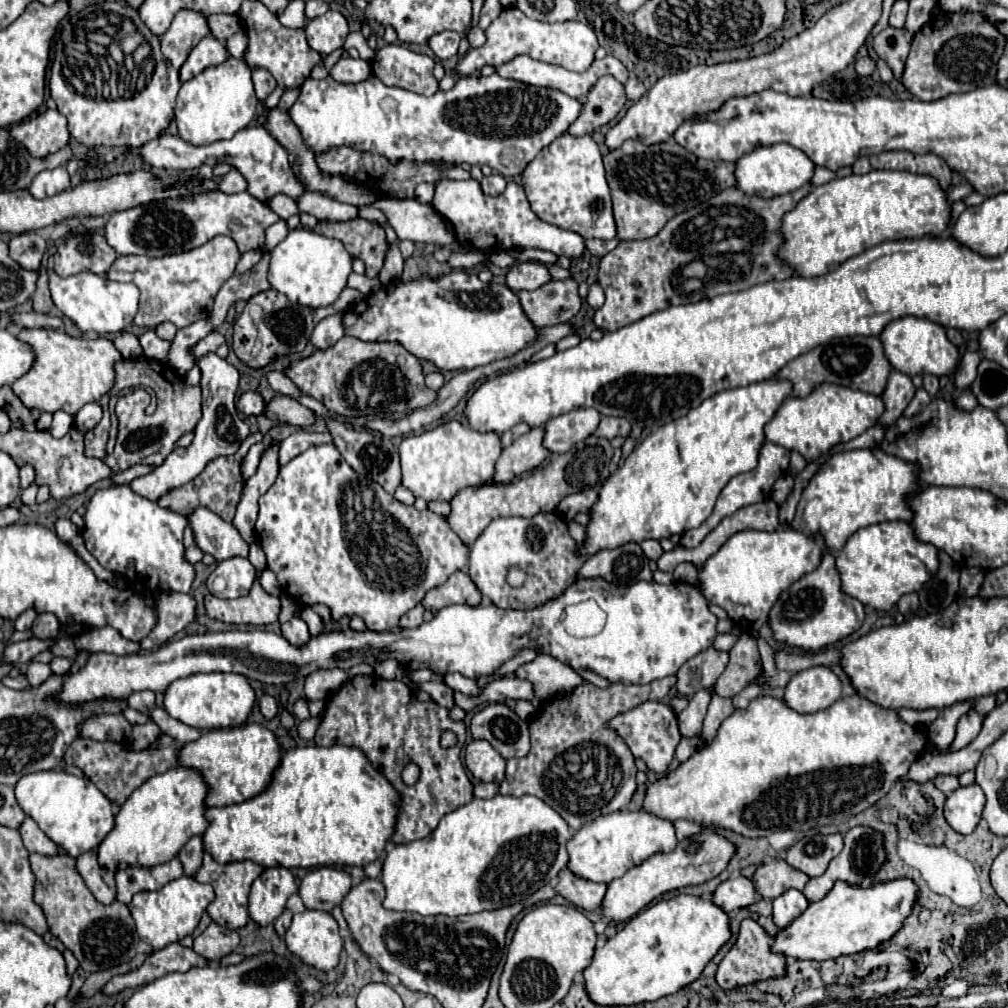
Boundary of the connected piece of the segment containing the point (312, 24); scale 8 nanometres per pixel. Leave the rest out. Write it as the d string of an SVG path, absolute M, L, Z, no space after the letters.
M326 11L324 15L310 19L304 27L308 45L320 55L330 55L344 45L348 37L348 21L340 11Z

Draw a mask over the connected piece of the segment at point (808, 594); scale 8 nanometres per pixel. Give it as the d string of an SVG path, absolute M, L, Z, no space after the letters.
M826 551L820 559L820 565L812 573L794 581L786 591L782 591L778 603L774 603L774 607L770 609L768 625L778 643L802 651L818 651L858 631L862 619L864 619L864 605L842 593L840 575L834 565L834 555Z

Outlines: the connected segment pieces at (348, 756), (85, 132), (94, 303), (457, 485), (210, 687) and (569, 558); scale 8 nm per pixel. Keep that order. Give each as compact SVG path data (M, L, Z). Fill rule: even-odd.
M294 747L286 749L280 759L280 767L274 769L270 785L256 797L228 805L228 807L208 807L206 819L208 829L202 833L204 851L212 855L214 861L254 861L262 867L320 867L320 865L368 865L376 861L386 843L390 841L396 825L400 795L376 771L366 755L356 747Z
M104 1L76 13L62 29L48 87L58 111L68 119L70 135L78 143L86 147L128 147L158 137L170 125L181 84L179 74L169 74L168 63L160 53L160 39L140 21L138 11L120 1ZM118 17L130 19L150 49L142 53L138 49L130 55L132 63L118 63L112 69L108 47L112 47L112 19Z
M53 257L48 259L46 266L48 273L48 287L50 287L50 295L54 305L58 307L58 311L72 319L76 323L76 327L82 331L82 335L86 333L118 333L124 331L136 311L138 311L138 299L140 299L140 291L134 283L118 283L118 281L106 281L106 277L98 277L94 273L78 273L72 277L58 277L53 271Z
M450 421L422 435L406 437L400 443L402 485L426 501L450 501L464 487L490 483L500 451L500 437L496 433L480 433L458 421Z
M194 673L176 679L164 693L164 709L170 717L198 729L228 729L248 721L256 703L254 689L248 679L238 673Z
M538 513L530 519L504 517L494 519L474 541L468 557L468 575L474 585L500 609L532 609L562 595L574 581L588 555L578 551L566 523L556 513ZM510 567L526 571L522 587L510 587L506 575Z

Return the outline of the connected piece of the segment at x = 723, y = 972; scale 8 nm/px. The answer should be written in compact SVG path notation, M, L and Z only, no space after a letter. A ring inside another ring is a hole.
M744 919L740 925L740 933L736 943L732 945L732 949L726 953L726 957L722 959L722 963L718 965L718 973L716 973L716 981L722 989L734 989L746 983L756 983L768 977L780 977L784 975L784 955L772 953L770 951L770 943L772 937L752 919Z

